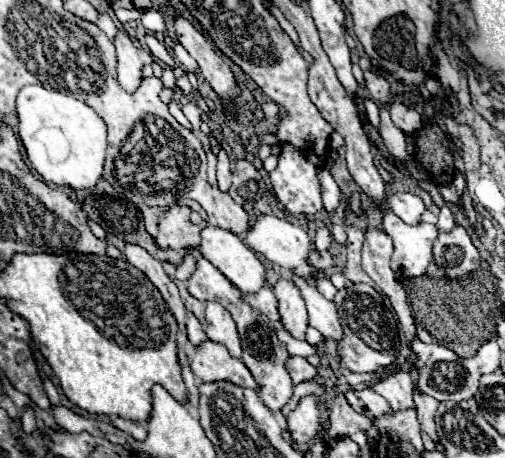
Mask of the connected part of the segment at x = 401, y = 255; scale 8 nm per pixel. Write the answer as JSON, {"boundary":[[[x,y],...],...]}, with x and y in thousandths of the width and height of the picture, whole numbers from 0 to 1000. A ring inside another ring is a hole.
{"boundary":[[[768,463],[760,472],[756,498],[780,524],[776,585],[788,611],[836,603],[851,572],[859,572],[855,537],[867,520],[863,493],[840,485],[828,493],[812,493],[796,485],[780,463]]]}

